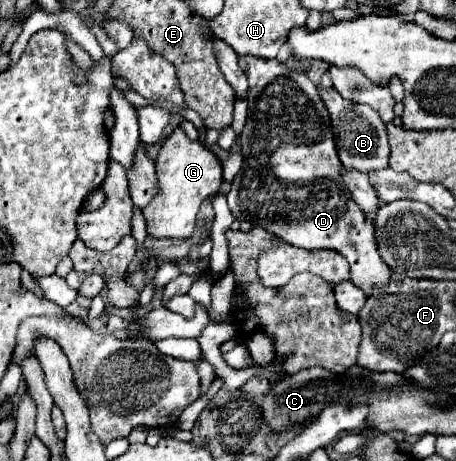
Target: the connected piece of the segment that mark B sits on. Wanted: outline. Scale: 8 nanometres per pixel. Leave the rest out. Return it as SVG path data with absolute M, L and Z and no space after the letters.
M318 87L318 93L320 93L320 99L324 101L328 115L330 115L332 131L336 137L336 149L338 149L338 157L340 157L342 165L346 169L356 169L360 173L386 169L388 157L390 157L386 125L376 115L376 111L372 111L368 105L360 105L360 103L352 103L352 101L344 99L336 89Z

